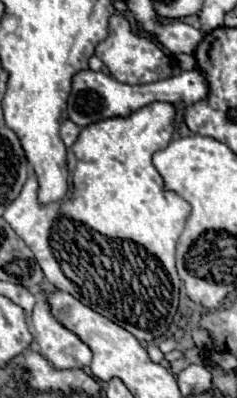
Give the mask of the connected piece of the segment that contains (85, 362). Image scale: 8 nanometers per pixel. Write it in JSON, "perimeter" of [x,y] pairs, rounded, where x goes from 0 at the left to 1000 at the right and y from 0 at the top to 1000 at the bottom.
{"perimeter":[[[190,754],[148,764],[139,829],[165,884],[249,930],[367,925],[384,910],[384,879],[308,834],[266,824],[207,784]]]}

